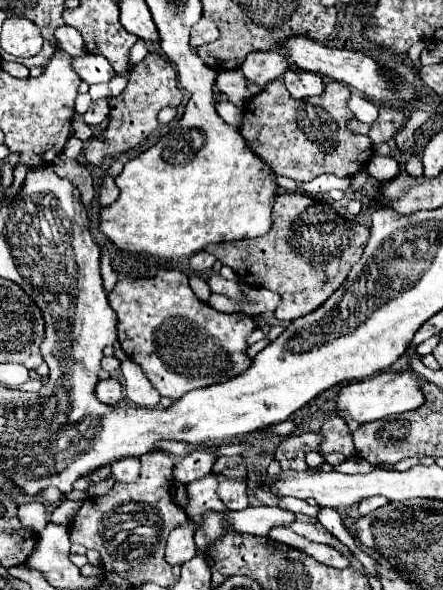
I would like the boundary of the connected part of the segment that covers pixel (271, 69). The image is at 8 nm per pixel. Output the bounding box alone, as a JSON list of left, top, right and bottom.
[240,51,288,87]

